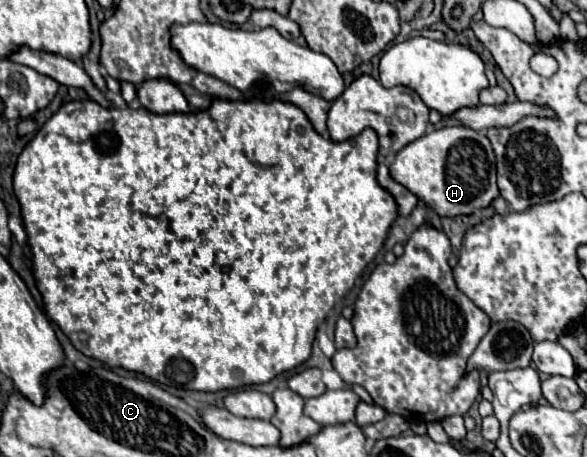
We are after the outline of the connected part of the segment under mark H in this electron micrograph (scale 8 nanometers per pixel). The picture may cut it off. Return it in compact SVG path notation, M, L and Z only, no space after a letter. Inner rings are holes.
M441 127L425 133L411 145L403 147L389 167L393 179L419 199L427 201L437 215L467 215L473 213L473 209L487 207L499 195L491 141L487 135L469 127Z

